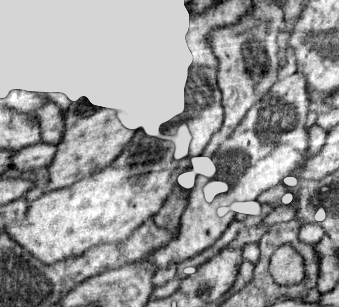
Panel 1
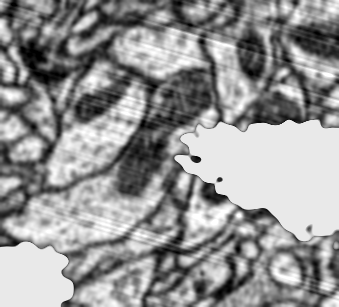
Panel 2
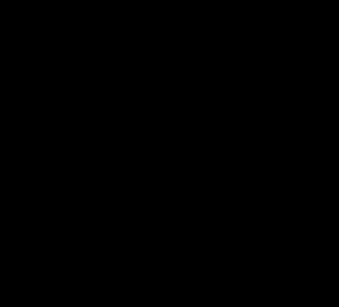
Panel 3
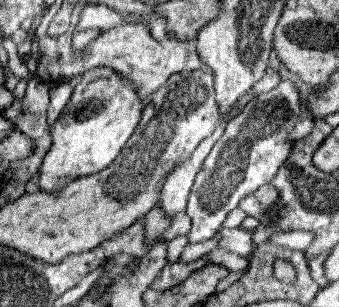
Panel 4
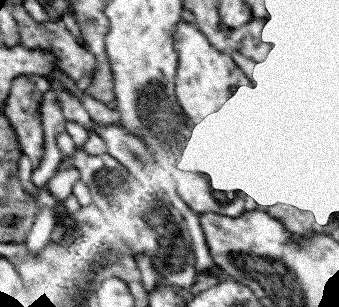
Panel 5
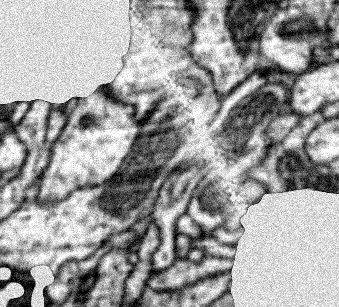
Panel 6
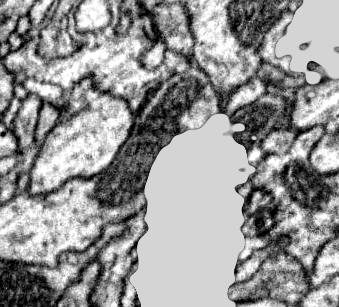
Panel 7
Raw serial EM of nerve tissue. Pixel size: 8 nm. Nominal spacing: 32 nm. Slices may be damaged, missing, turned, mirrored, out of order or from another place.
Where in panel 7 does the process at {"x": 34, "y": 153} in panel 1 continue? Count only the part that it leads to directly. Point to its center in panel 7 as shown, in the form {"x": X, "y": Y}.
{"x": 3, "y": 142}

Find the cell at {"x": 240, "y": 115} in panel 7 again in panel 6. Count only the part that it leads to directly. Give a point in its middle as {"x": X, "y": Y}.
{"x": 241, "y": 144}

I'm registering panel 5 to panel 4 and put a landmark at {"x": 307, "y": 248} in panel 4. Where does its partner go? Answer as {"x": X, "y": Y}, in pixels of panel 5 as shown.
{"x": 25, "y": 251}

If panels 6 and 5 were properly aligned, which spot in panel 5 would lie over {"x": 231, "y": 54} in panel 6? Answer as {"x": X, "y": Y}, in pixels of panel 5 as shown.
{"x": 242, "y": 245}

